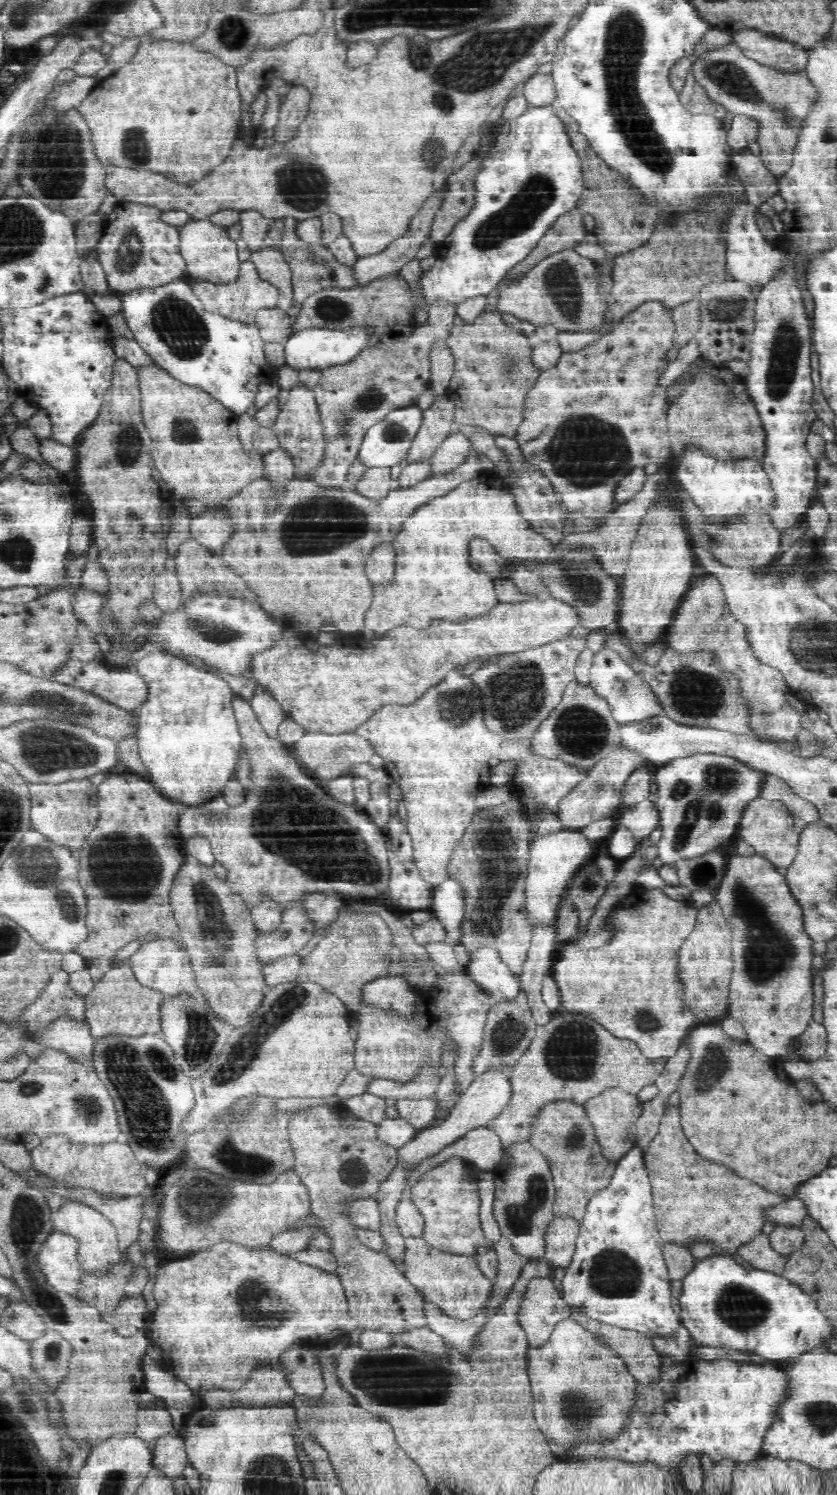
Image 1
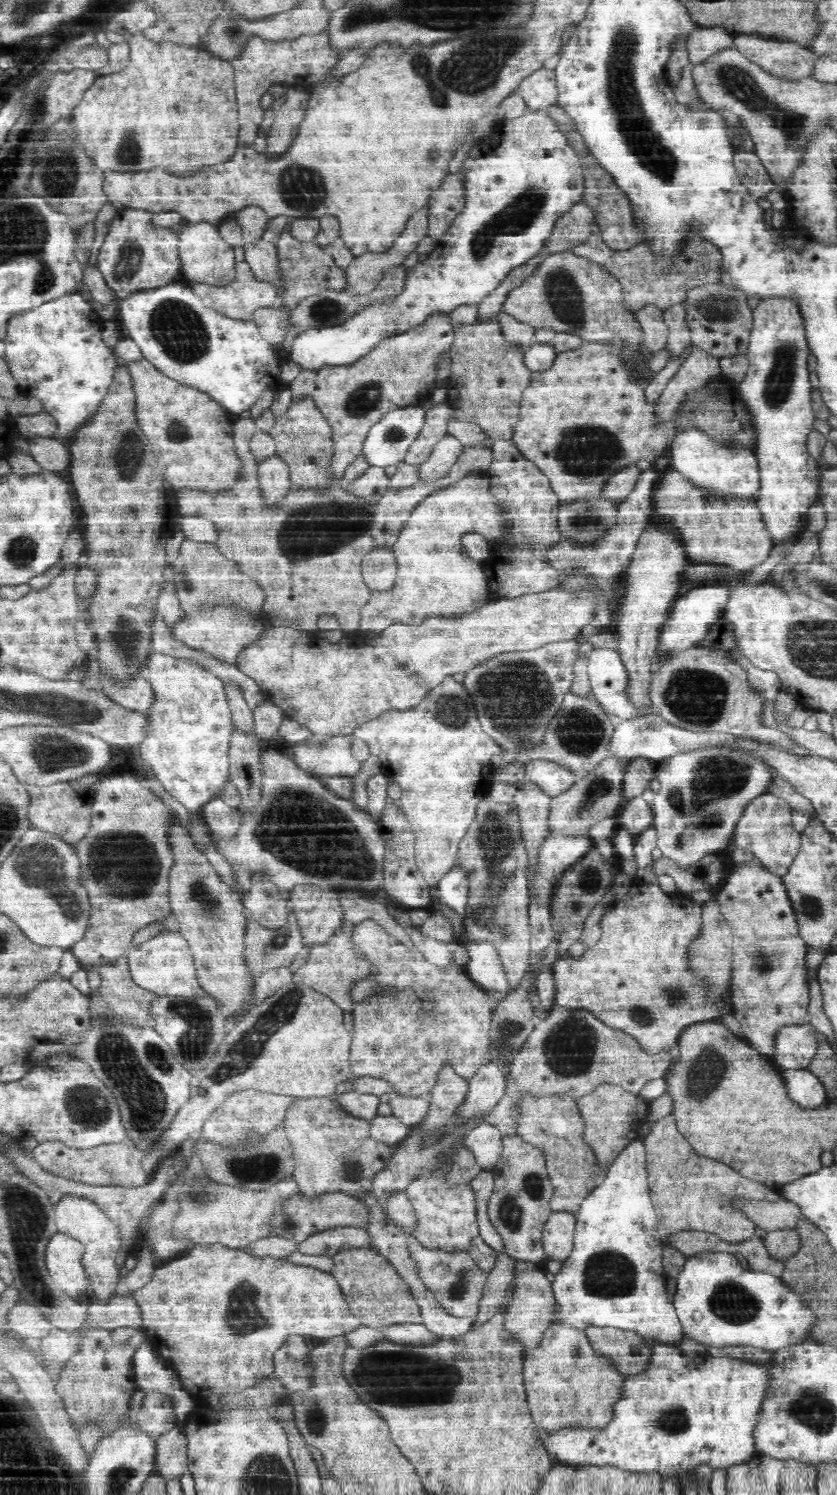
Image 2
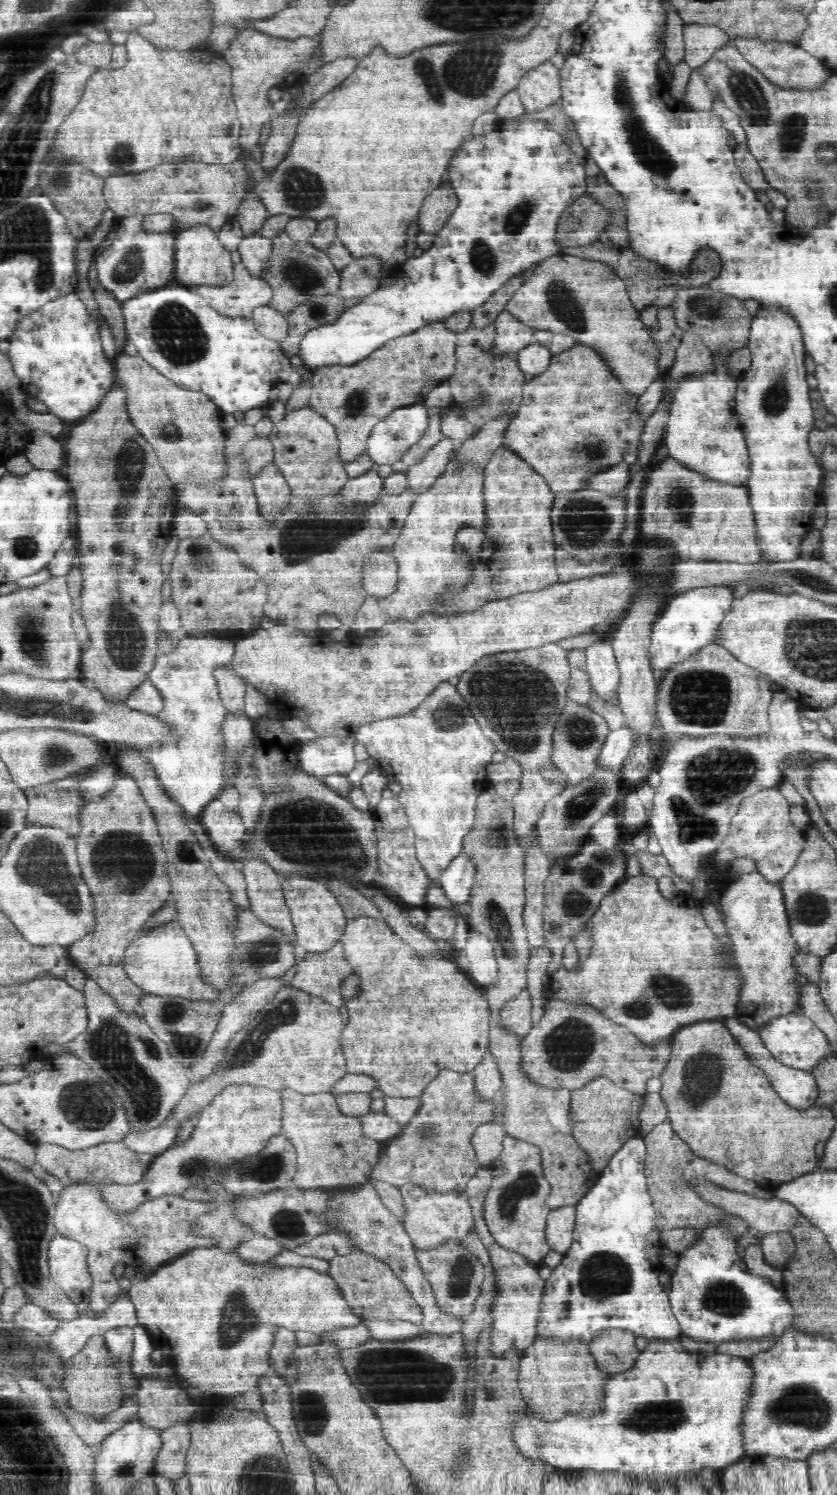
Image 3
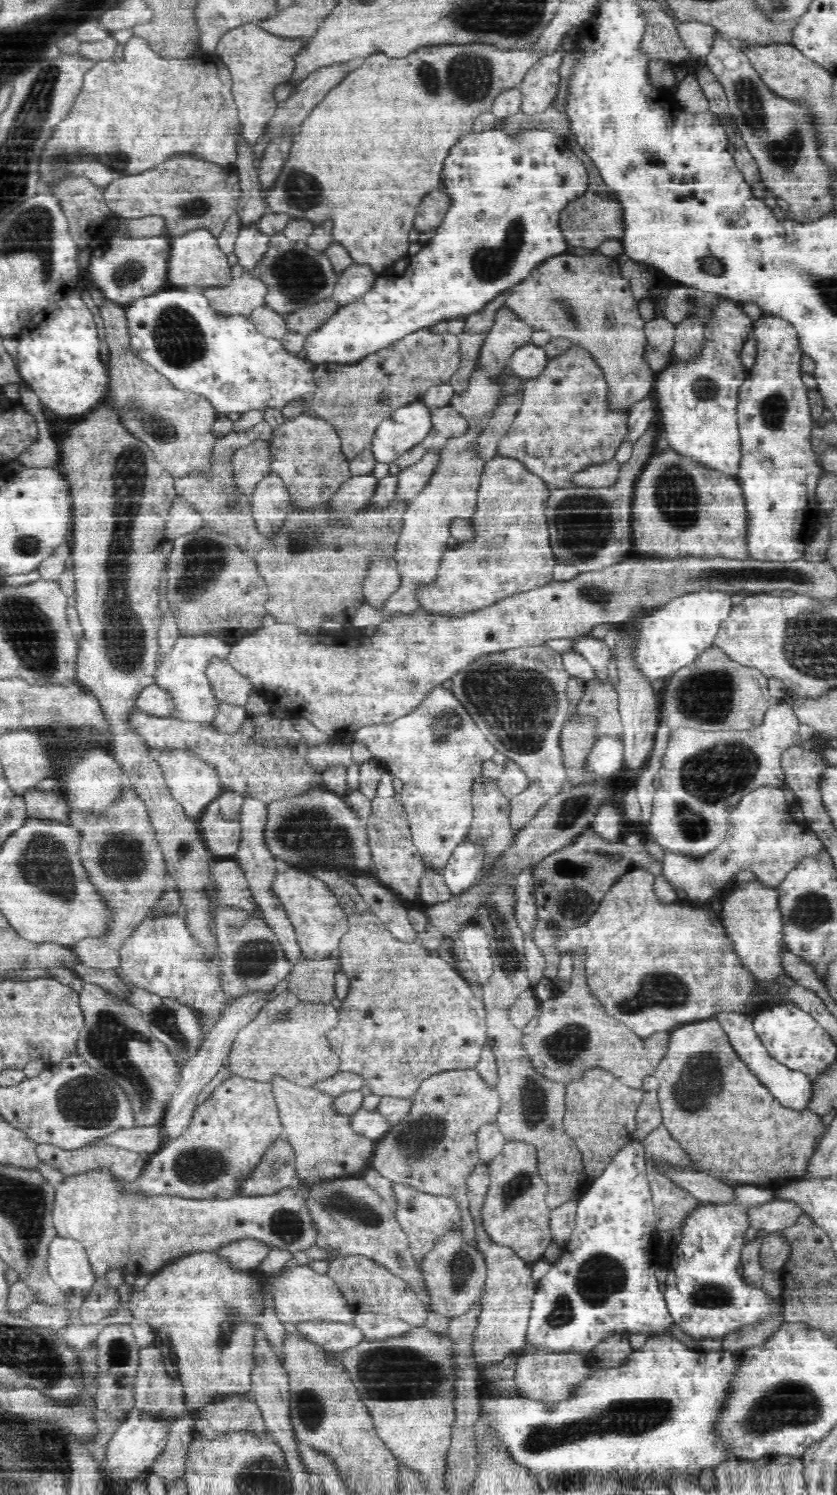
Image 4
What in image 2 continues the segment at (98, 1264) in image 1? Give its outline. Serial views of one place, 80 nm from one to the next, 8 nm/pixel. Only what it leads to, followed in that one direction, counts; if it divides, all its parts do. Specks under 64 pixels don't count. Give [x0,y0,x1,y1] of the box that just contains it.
[54,1196,122,1303]

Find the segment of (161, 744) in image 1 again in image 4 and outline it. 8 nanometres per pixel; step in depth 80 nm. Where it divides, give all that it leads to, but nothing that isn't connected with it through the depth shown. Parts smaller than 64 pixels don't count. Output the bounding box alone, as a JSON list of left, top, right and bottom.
[149,635,232,821]

